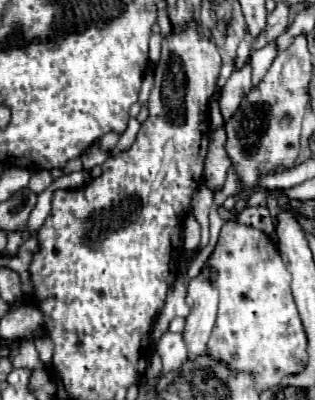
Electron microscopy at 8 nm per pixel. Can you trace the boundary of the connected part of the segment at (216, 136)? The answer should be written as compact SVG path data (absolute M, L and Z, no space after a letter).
M218 127L210 135L210 147L208 147L208 157L204 165L204 183L214 193L222 189L226 181L226 171L230 167L230 157L224 145L226 145L226 129Z

